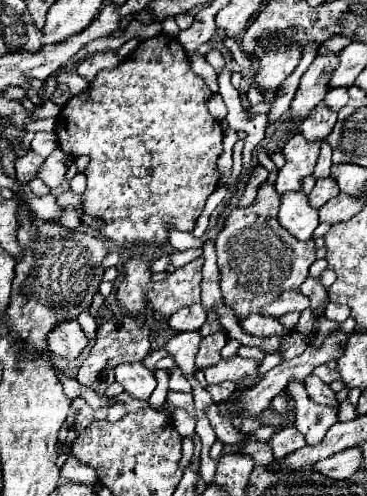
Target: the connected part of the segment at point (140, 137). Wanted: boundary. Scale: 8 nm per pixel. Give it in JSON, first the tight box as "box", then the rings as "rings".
{"box":[57,36,223,246],"rings":[[[155,36],[145,40],[121,66],[113,68],[113,70],[101,70],[97,74],[97,78],[91,82],[89,90],[81,92],[79,96],[73,96],[61,110],[61,114],[57,116],[57,136],[59,136],[59,146],[65,154],[69,156],[83,156],[89,154],[91,162],[85,170],[87,176],[87,190],[83,194],[85,200],[85,212],[89,216],[101,218],[105,224],[99,230],[105,238],[117,242],[117,244],[153,244],[153,246],[161,246],[167,244],[167,228],[175,228],[181,232],[191,232],[195,228],[197,218],[203,212],[203,206],[207,202],[207,198],[211,196],[211,192],[219,186],[219,170],[217,170],[217,158],[223,154],[223,128],[219,122],[215,122],[215,118],[209,114],[207,110],[207,100],[211,98],[211,90],[207,88],[207,84],[191,70],[189,66],[189,56],[185,54],[183,46],[169,36]]]}

